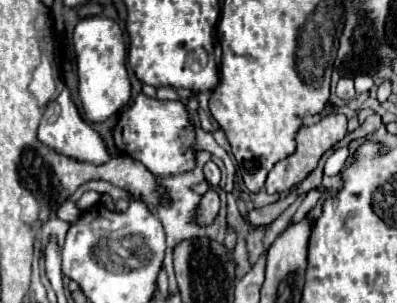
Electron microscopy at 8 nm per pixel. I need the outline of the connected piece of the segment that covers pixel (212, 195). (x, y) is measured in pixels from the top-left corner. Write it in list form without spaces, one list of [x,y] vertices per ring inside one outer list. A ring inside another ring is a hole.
[[[211,188],[202,196],[200,208],[194,212],[194,222],[198,226],[210,226],[220,209],[220,197],[214,188]]]

